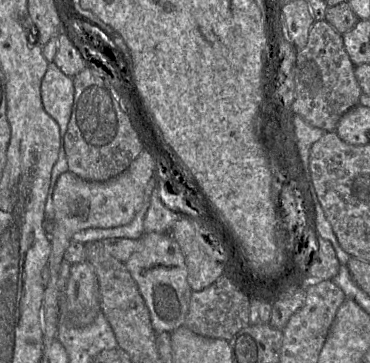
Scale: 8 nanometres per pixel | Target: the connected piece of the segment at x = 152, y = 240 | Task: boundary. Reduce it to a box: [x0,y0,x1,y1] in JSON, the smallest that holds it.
[124,233,192,333]

